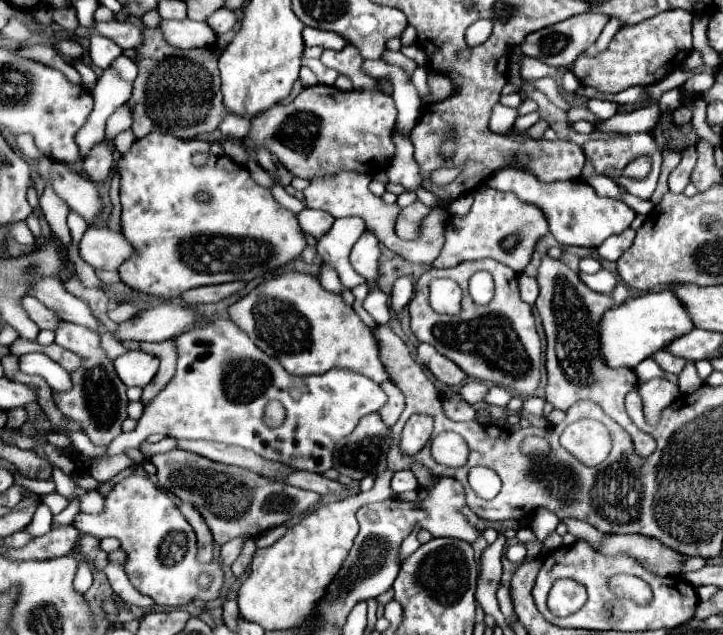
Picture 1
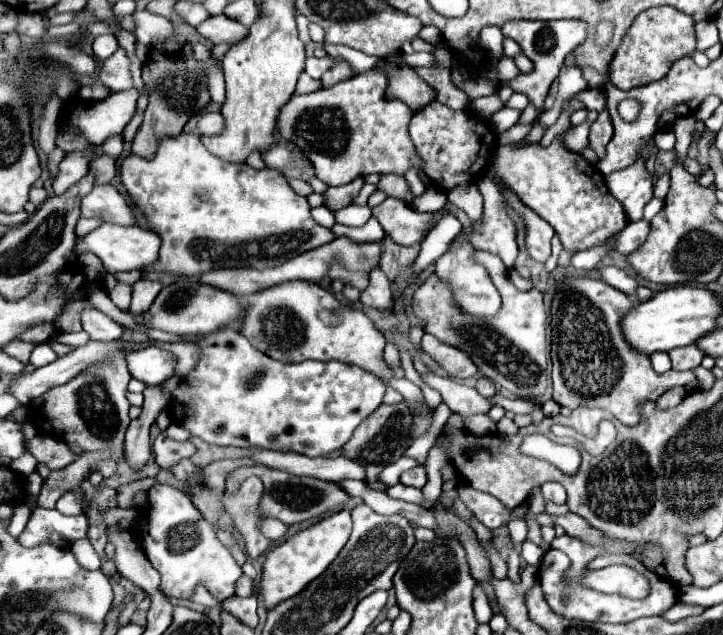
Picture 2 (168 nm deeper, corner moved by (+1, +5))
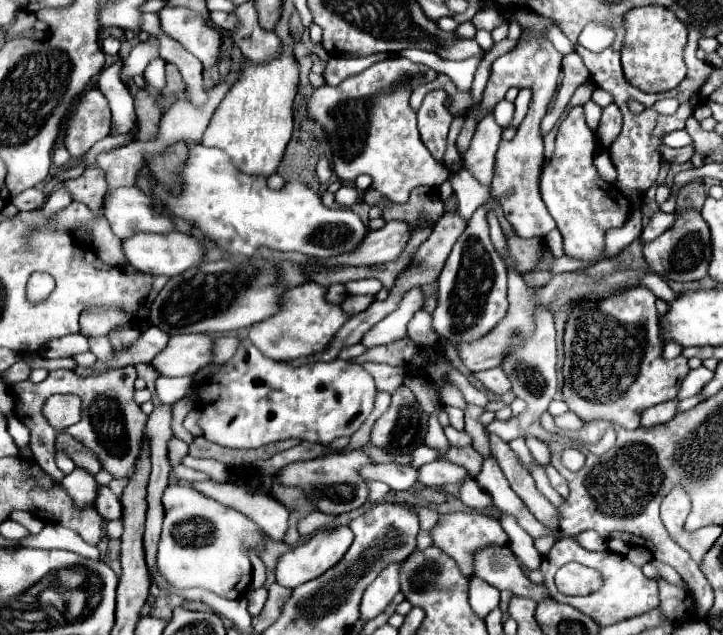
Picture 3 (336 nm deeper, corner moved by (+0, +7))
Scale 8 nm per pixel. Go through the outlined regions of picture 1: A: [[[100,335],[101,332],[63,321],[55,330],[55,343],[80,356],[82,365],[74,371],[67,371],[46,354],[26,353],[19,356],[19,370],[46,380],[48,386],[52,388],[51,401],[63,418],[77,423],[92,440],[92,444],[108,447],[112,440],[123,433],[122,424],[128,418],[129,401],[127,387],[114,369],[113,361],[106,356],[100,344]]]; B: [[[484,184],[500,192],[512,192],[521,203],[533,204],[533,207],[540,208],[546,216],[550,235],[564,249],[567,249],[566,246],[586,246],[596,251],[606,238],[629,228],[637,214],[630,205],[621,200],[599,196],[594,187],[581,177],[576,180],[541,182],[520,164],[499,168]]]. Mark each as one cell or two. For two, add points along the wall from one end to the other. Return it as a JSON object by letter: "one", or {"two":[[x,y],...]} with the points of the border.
{"A":{"two":[[69,371],[70,386],[63,391],[56,389],[52,391]]},"B":"one"}

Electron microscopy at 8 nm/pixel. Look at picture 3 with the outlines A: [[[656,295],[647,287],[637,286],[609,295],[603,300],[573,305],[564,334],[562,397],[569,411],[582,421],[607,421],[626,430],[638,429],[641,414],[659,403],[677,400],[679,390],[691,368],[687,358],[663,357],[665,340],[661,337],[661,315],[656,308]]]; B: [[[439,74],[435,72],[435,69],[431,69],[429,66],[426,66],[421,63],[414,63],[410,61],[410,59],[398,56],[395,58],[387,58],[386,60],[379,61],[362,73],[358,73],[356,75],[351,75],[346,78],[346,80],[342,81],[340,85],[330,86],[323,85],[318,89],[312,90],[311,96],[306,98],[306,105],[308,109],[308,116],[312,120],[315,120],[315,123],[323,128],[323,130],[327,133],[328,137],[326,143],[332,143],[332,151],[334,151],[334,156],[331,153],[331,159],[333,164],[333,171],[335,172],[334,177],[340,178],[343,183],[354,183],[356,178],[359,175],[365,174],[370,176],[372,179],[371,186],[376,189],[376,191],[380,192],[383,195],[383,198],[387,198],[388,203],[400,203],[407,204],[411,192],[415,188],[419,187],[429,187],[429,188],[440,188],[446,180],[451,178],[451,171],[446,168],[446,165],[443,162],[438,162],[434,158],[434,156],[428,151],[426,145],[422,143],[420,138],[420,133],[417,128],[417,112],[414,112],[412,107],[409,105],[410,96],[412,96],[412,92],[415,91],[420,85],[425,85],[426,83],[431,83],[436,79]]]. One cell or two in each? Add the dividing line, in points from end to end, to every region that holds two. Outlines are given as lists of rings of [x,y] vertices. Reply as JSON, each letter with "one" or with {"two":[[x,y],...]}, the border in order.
{"A":"one","B":"one"}

